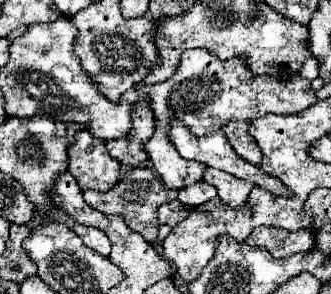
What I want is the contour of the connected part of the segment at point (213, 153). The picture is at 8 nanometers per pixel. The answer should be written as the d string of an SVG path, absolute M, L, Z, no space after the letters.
M171 121L169 123L171 129L169 129L169 141L173 141L175 149L179 151L179 155L183 159L191 159L191 161L199 161L199 163L205 163L207 167L215 167L215 169L221 169L225 173L231 173L233 177L239 177L239 179L245 179L245 181L251 181L253 185L259 185L271 193L285 193L285 187L275 179L275 177L269 177L265 173L261 173L261 169L257 165L249 165L247 161L241 161L241 157L237 157L237 153L233 153L233 147L229 145L227 137L223 131L213 131L209 135L203 135L203 137L197 137L189 131L189 127L183 123L183 121Z

